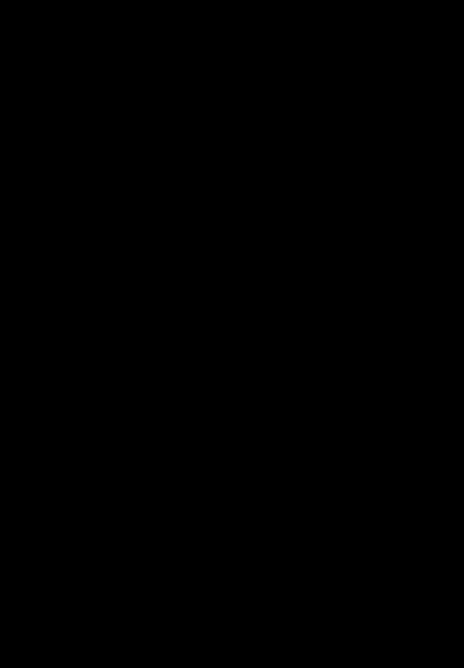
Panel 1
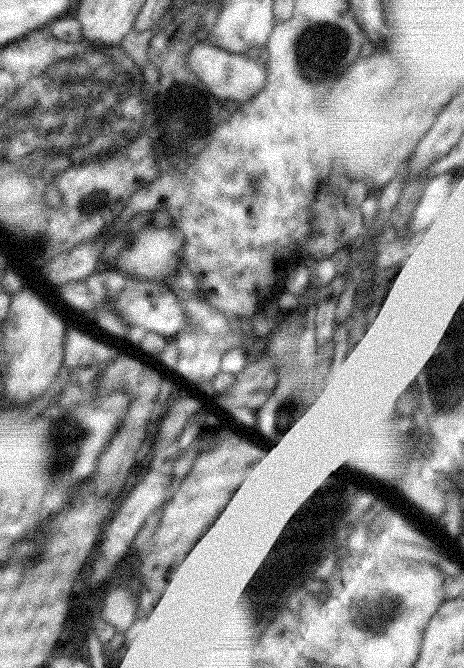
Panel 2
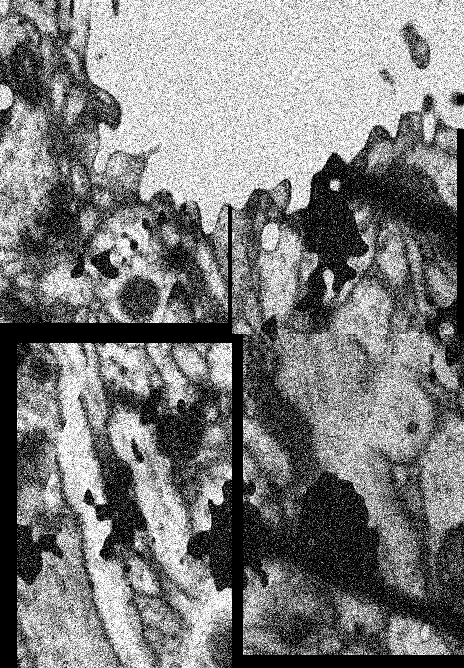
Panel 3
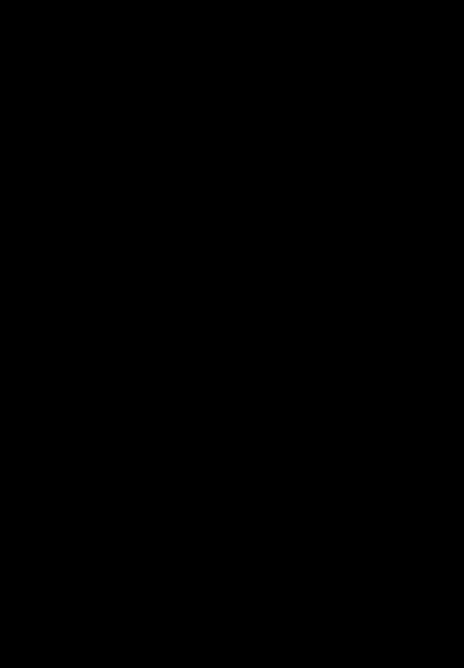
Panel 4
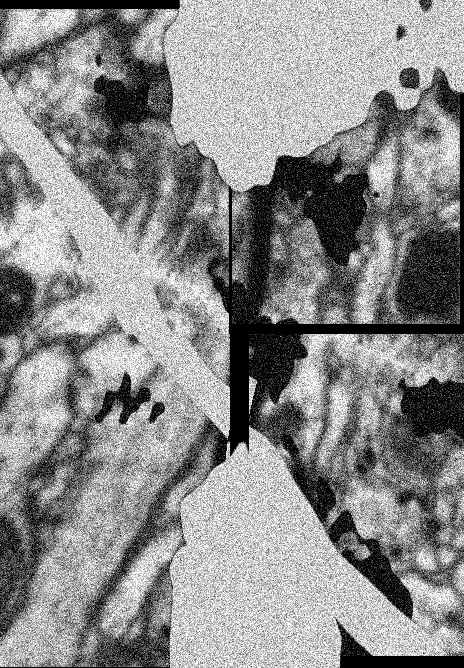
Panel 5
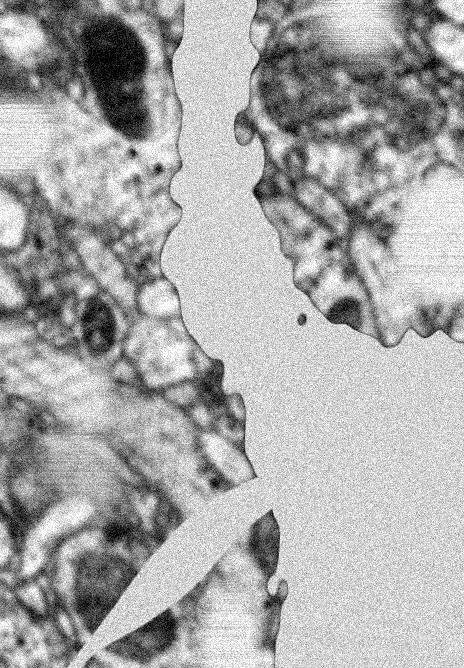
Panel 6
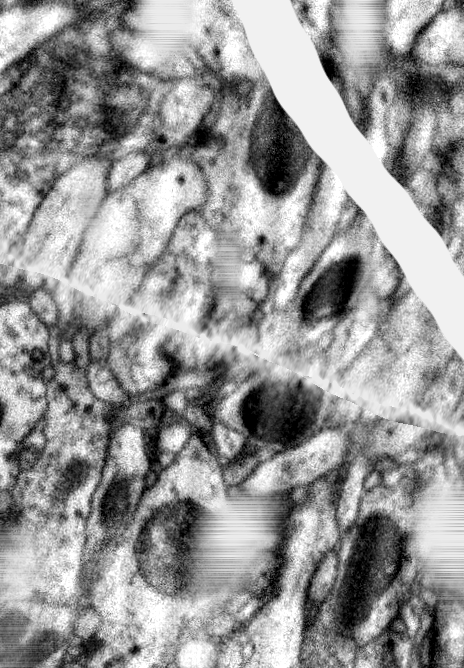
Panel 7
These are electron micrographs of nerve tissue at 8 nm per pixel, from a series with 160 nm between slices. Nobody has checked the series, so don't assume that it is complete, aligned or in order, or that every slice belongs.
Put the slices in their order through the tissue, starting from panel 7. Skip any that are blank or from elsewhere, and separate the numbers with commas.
7, 6, 2, 5, 3

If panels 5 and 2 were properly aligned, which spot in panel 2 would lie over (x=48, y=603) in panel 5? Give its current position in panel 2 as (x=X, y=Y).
(x=19, y=588)

